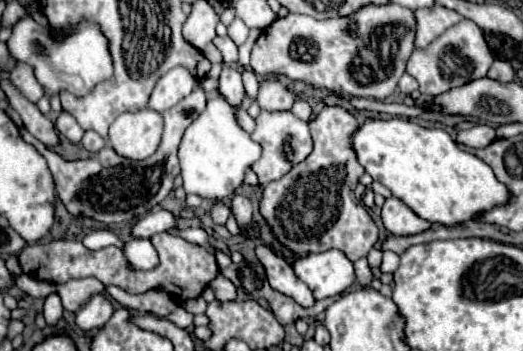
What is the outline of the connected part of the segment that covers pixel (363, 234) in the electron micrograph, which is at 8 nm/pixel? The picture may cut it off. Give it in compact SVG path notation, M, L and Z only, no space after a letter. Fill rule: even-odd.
M325 107L309 123L313 137L311 155L263 189L259 211L275 239L297 257L339 249L349 261L357 261L367 257L369 249L379 241L377 225L369 217L365 205L353 195L359 177L365 173L353 149L349 149L349 133L353 133L353 129L357 129L357 121L351 111L343 107Z

